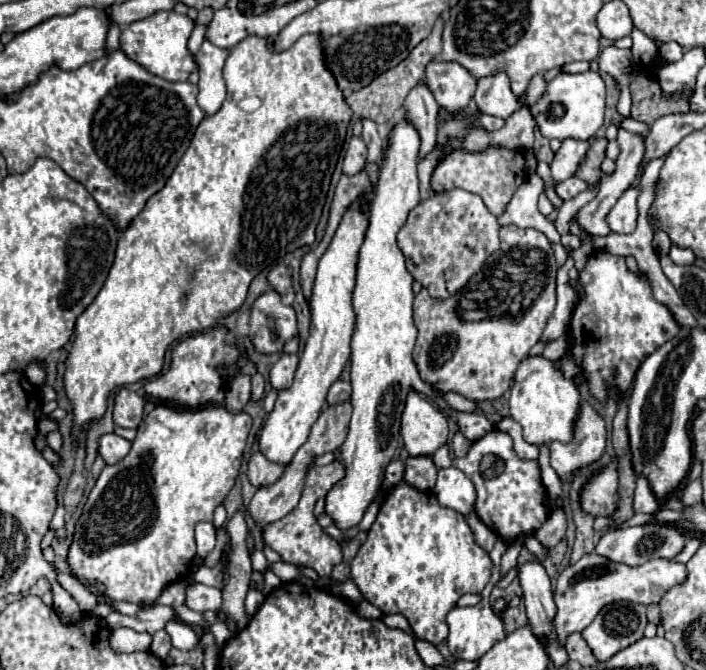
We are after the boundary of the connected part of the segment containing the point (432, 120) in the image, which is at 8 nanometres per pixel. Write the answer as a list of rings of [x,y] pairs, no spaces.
[[[420,79],[418,87],[414,87],[408,93],[404,107],[406,107],[406,117],[414,123],[414,127],[420,133],[422,139],[420,159],[422,159],[436,147],[436,127],[438,127],[438,105],[424,79]]]

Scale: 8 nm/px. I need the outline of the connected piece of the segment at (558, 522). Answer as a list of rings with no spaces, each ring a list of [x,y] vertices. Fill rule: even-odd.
[[[554,509],[548,517],[548,521],[536,531],[536,539],[546,545],[546,547],[554,547],[566,533],[566,515],[562,509]]]

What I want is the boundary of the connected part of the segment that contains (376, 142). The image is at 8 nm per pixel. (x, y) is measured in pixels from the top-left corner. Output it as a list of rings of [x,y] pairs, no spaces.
[[[364,119],[364,129],[362,129],[362,139],[368,147],[368,161],[378,163],[382,159],[382,149],[384,149],[384,139],[378,131],[378,125],[370,119]]]

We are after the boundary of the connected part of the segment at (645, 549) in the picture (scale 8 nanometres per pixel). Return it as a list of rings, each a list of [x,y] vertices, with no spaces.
[[[652,521],[652,523],[640,525],[640,527],[624,527],[624,529],[606,531],[596,545],[596,553],[602,557],[608,557],[612,561],[636,567],[636,565],[642,565],[642,563],[646,563],[650,559],[658,559],[658,557],[672,559],[684,549],[684,545],[686,545],[686,537],[680,527]]]

